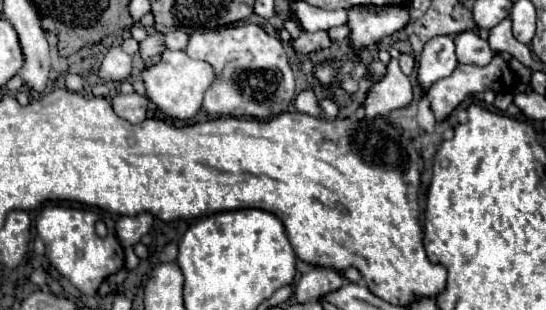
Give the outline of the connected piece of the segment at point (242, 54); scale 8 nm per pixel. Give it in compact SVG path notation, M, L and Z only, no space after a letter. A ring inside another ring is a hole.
M233 23L219 29L195 31L185 51L193 59L211 63L215 69L217 77L207 89L203 101L203 109L213 117L231 115L269 119L287 111L295 95L295 79L281 39L255 23Z

